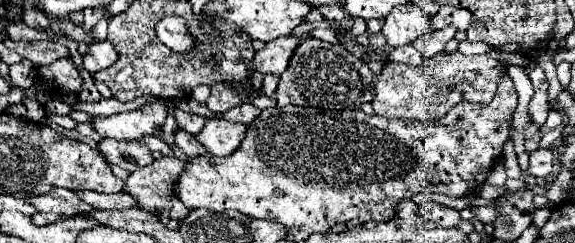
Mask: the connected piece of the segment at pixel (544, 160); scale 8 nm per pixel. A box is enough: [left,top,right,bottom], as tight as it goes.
[528,149,554,179]

